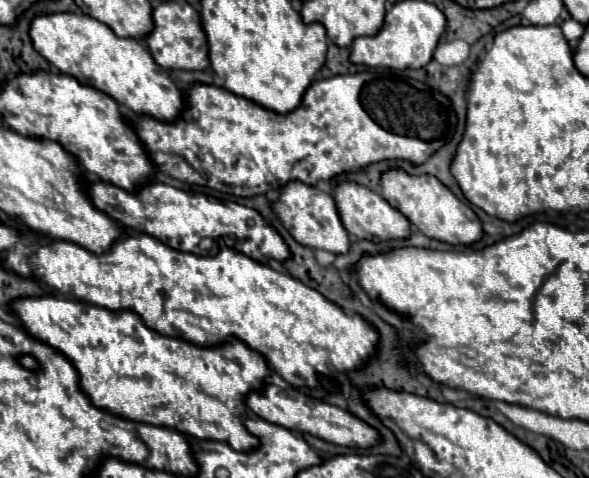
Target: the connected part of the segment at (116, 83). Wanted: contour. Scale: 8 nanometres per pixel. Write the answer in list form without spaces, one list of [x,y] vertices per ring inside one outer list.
[[[76,12],[38,14],[34,16],[28,32],[34,50],[40,52],[52,66],[74,76],[84,86],[106,92],[132,112],[152,116],[162,122],[172,122],[178,112],[182,112],[182,90],[178,90],[168,72],[154,62],[140,40],[120,38],[106,24]]]

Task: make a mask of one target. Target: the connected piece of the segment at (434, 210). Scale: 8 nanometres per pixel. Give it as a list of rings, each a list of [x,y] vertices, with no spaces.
[[[390,168],[382,172],[380,176],[382,196],[400,210],[422,234],[436,238],[446,244],[472,244],[482,236],[482,224],[480,218],[474,214],[472,208],[468,208],[464,202],[460,202],[436,176],[432,174],[418,174],[412,176],[402,168]]]

